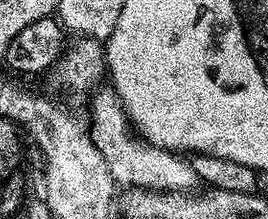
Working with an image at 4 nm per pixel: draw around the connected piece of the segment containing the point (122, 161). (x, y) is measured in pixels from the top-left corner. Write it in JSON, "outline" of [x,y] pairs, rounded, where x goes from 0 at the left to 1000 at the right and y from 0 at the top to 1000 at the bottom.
{"outline":[[[396,397],[388,416],[347,429],[328,530],[332,598],[354,671],[396,721],[399,763],[422,822],[455,854],[545,858],[567,872],[698,872],[735,849],[739,822],[705,731],[608,671],[567,662],[515,621],[474,507],[429,420]]]}

